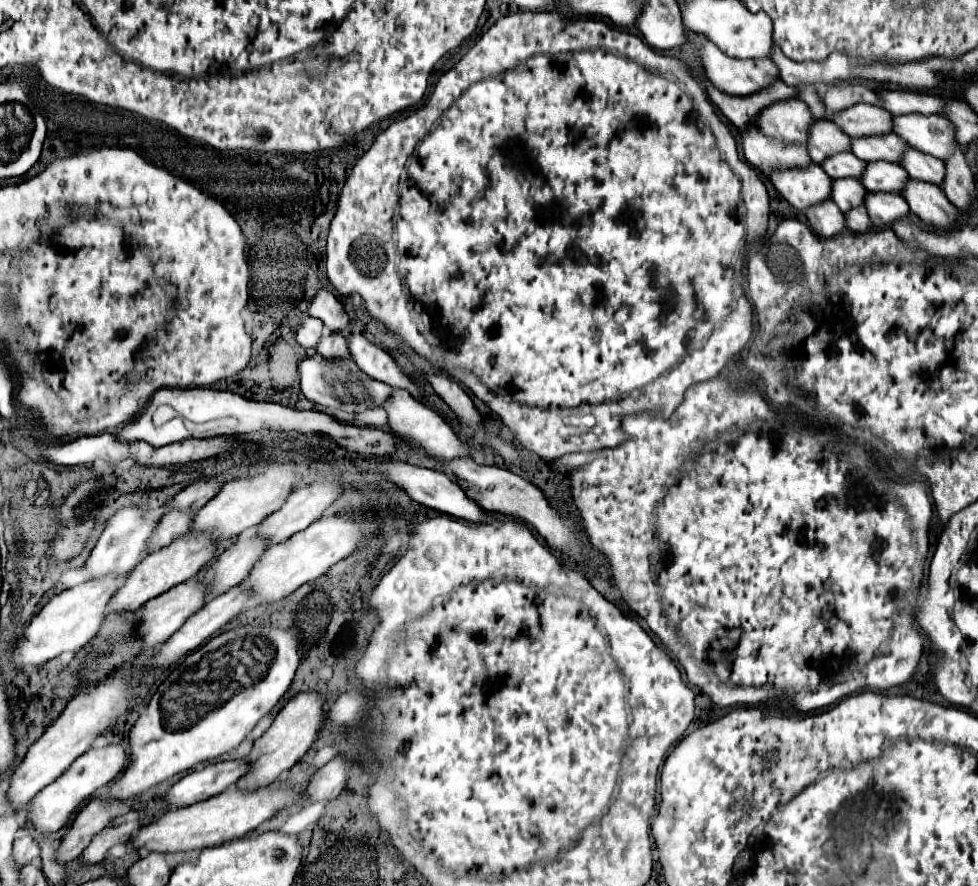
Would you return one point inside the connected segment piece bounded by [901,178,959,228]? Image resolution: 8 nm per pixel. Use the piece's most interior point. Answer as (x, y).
(926, 200)

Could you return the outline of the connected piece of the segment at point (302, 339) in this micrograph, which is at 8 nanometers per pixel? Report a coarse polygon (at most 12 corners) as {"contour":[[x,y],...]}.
{"contour":[[305,318],[295,338],[303,348],[315,348],[323,334],[321,320]]}

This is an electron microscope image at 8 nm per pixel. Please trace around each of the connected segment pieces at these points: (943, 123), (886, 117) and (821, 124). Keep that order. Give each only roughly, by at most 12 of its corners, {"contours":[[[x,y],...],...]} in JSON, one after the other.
{"contours":[[[913,112],[893,116],[893,132],[913,148],[941,160],[949,120]],[[855,104],[831,120],[847,136],[889,132],[891,114]],[[833,122],[809,128],[807,152],[813,162],[849,150],[849,140]]]}

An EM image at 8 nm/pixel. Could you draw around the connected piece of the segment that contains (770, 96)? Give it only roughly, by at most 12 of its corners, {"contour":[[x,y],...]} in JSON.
{"contour":[[709,78],[705,88],[721,114],[745,128],[753,116],[777,100],[795,96],[795,88],[773,80],[767,88],[731,96]]}

